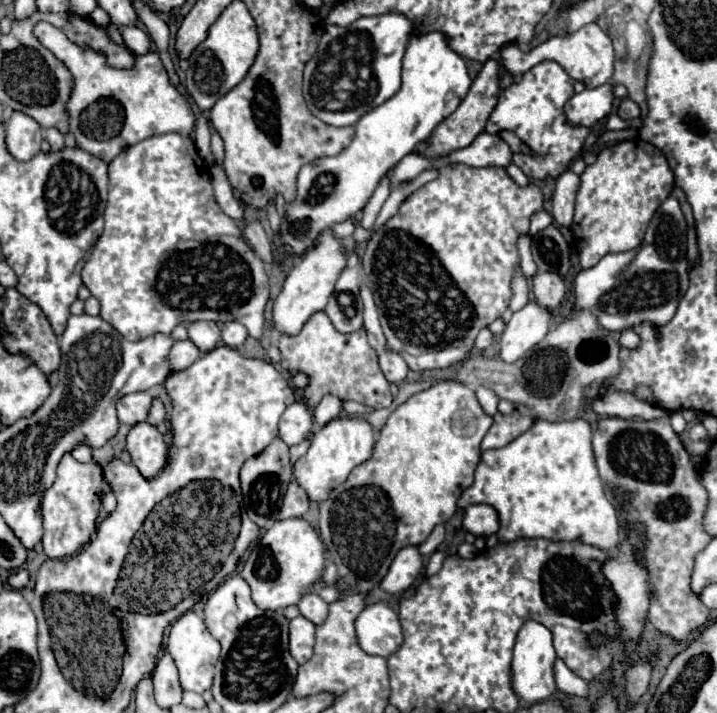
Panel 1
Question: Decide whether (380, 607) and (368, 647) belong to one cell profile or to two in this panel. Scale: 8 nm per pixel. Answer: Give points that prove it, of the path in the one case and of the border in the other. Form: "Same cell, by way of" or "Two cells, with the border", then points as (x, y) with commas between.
Same cell, by way of (372, 618)

